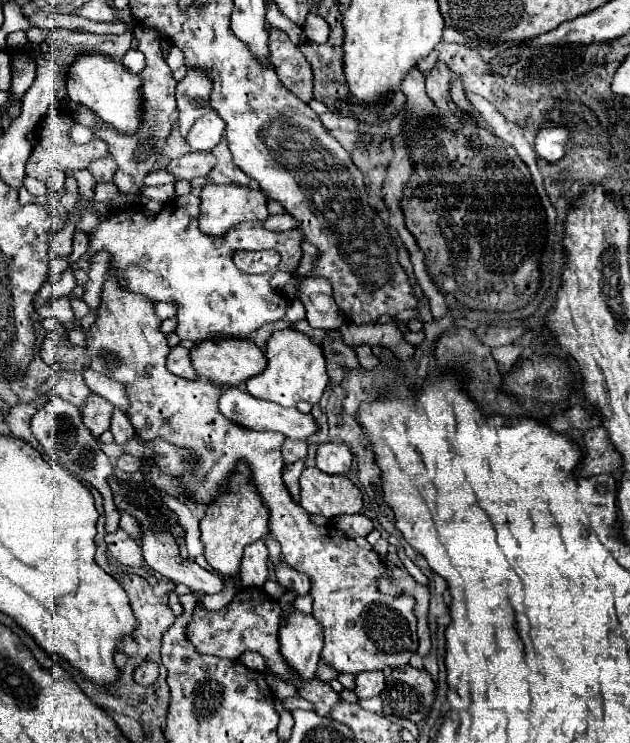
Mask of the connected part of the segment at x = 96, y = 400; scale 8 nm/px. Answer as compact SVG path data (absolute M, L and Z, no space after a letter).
M92 393L92 399L88 399L86 407L82 409L82 421L96 437L100 437L104 431L108 431L110 417L112 417L112 407L114 405L110 401Z

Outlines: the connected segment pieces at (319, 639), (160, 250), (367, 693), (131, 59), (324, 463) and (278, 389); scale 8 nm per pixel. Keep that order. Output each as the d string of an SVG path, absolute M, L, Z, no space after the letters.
M294 609L288 625L280 629L280 655L298 679L314 679L322 645L324 635L320 623L312 615L302 615Z
M182 195L174 197L170 203L166 203L160 213L154 217L146 217L142 205L130 205L124 209L112 209L106 215L100 217L100 223L94 227L90 233L90 243L88 251L72 263L72 275L76 283L84 289L88 283L88 273L92 267L92 257L100 251L106 251L110 255L108 265L112 271L122 279L122 285L126 291L144 295L150 301L166 301L166 303L176 303L176 333L182 339L188 341L202 341L210 337L238 337L238 339L248 339L258 327L270 321L278 321L286 315L288 299L280 297L276 291L270 289L268 279L272 273L262 273L262 275L248 275L242 273L234 263L232 263L232 253L236 250L268 250L274 249L280 253L280 271L294 271L296 263L302 257L300 251L300 241L302 233L298 229L284 231L284 233L274 233L262 227L262 223L242 223L236 227L232 233L228 233L224 239L212 239L204 235L198 229L198 217L200 217L200 197L196 195Z
M370 671L364 675L356 675L356 689L354 693L360 699L370 699L370 697L378 697L386 687L386 677L382 671Z
M132 47L132 49L124 55L122 63L124 63L132 73L140 73L140 69L144 69L144 55L142 55L142 51L138 51L138 49Z
M324 443L316 453L316 467L324 473L348 473L352 465L352 451L344 443Z
M294 329L274 331L266 343L264 357L268 359L268 367L260 375L254 375L246 381L246 389L252 397L274 401L284 407L292 407L298 401L318 403L322 399L322 393L330 381L326 373L326 357L322 347L308 335Z

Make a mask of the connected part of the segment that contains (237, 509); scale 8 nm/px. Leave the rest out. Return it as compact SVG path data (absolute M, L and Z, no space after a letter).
M238 463L236 475L230 479L228 493L206 509L206 515L200 521L200 531L200 541L204 543L204 557L208 565L222 577L236 577L244 549L250 543L256 543L258 539L266 537L268 509L262 505L262 499L256 493L250 481L250 471L244 463Z

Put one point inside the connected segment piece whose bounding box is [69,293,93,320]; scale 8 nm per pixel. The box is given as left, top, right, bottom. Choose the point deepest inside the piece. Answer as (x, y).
(80, 308)

